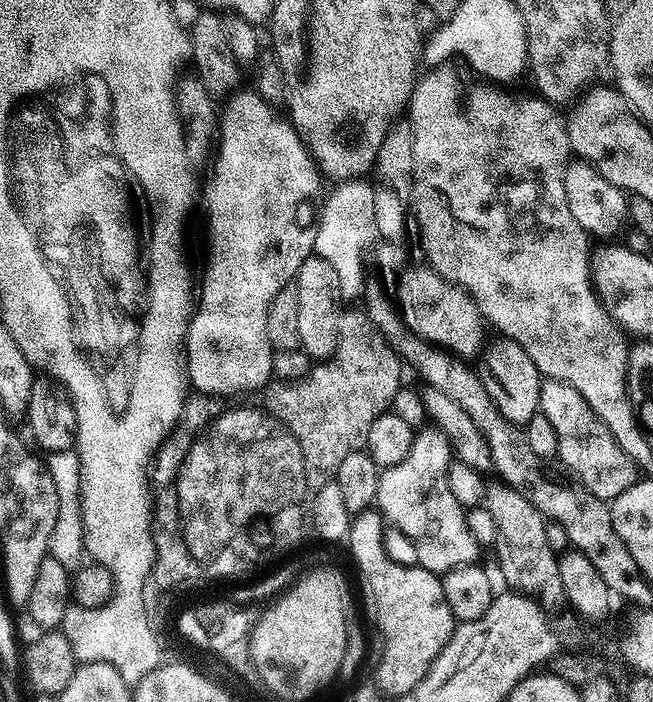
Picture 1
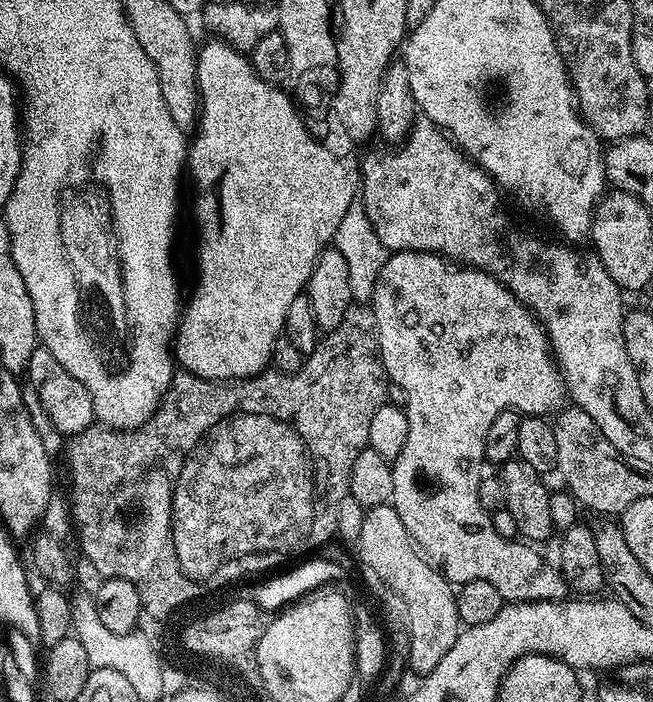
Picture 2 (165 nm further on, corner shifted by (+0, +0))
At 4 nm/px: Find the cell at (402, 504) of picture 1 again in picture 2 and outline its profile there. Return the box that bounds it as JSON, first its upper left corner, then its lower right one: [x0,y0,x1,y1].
[370,252,570,604]

